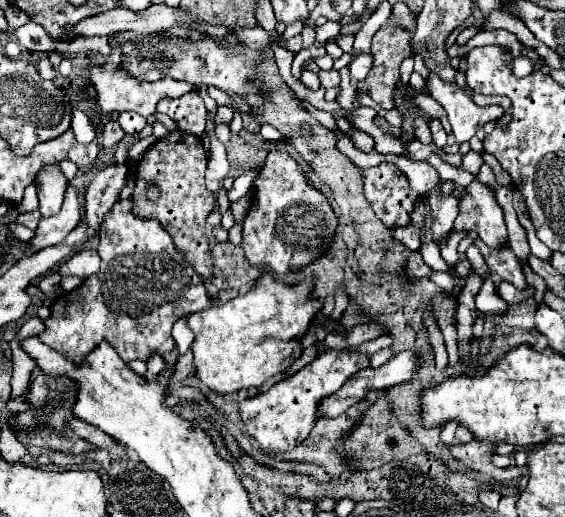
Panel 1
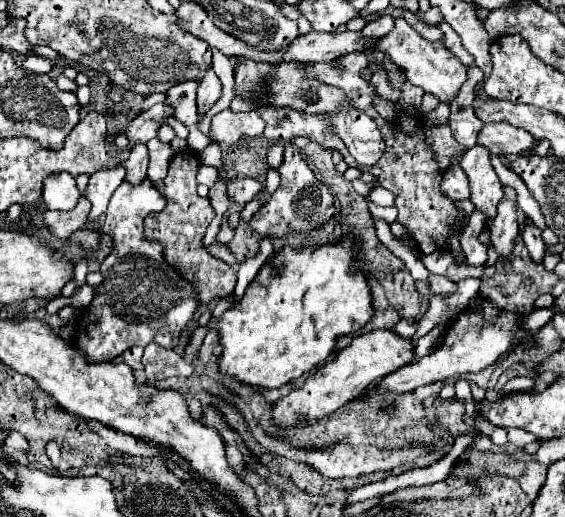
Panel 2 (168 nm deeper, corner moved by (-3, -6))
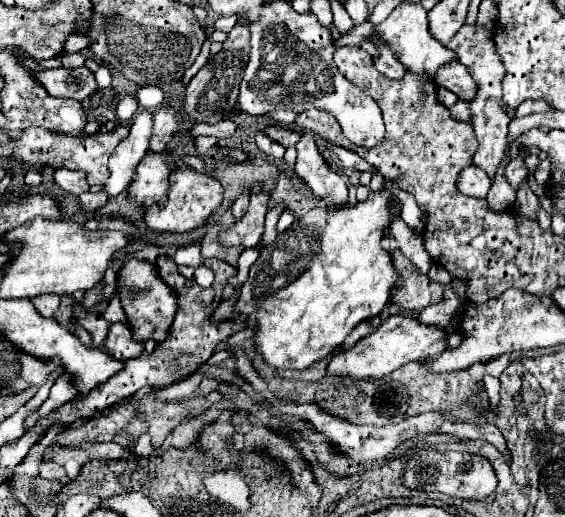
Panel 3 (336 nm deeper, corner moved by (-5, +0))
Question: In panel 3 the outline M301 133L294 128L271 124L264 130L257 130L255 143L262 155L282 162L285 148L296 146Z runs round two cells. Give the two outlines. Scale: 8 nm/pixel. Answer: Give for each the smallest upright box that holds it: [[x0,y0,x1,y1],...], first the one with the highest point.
[[263,124,301,148],[255,130,285,162]]

